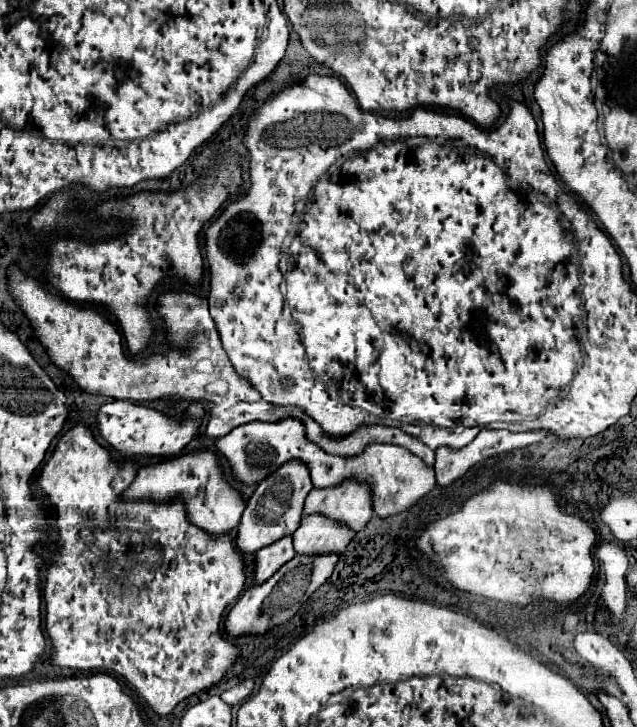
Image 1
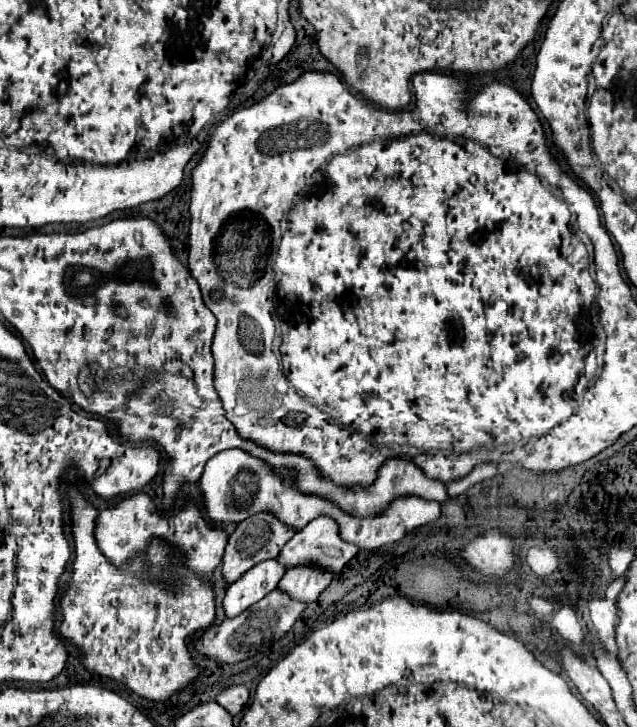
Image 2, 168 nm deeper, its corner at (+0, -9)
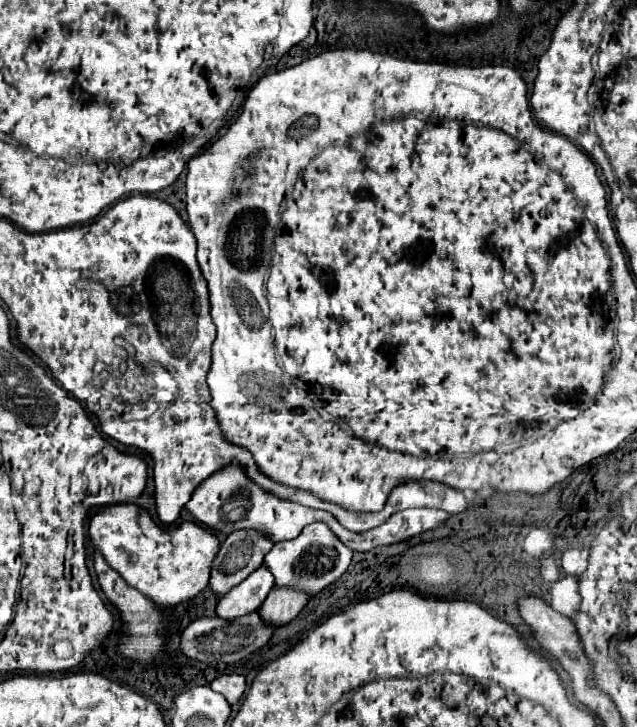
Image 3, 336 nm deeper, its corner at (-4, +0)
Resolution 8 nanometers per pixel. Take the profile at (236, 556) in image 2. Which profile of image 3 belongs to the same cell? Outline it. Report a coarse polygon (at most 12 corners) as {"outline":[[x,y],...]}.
{"outline":[[255,531],[229,535],[213,559],[209,589],[229,593],[273,543]]}

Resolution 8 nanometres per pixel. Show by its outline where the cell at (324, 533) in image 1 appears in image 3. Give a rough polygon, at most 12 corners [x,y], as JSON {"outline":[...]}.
{"outline":[[297,591],[267,595],[259,609],[265,625],[281,627],[309,601]]}

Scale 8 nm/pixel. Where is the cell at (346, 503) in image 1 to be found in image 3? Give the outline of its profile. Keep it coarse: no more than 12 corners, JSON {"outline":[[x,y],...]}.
{"outline":[[313,523],[275,543],[275,587],[315,595],[347,571],[349,551]]}

